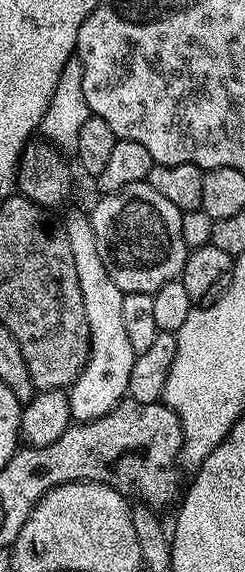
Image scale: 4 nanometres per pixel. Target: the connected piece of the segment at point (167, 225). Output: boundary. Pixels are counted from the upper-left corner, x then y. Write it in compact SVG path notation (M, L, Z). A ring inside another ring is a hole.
M148 183L129 185L115 193L97 198L94 210L88 213L90 226L100 247L104 267L123 293L155 293L164 283L181 278L186 262L187 248L184 235L180 235L182 212L160 191Z

